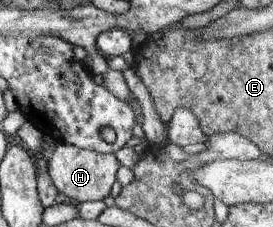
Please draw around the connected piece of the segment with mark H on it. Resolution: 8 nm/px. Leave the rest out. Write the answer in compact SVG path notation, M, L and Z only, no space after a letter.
M57 143L51 152L47 156L47 174L62 199L79 204L102 200L106 195L114 194L117 185L114 173L120 167L114 154L103 154L65 143Z

